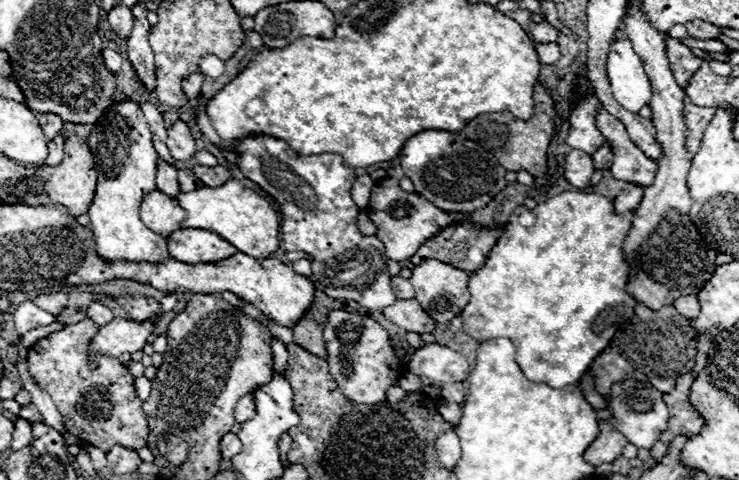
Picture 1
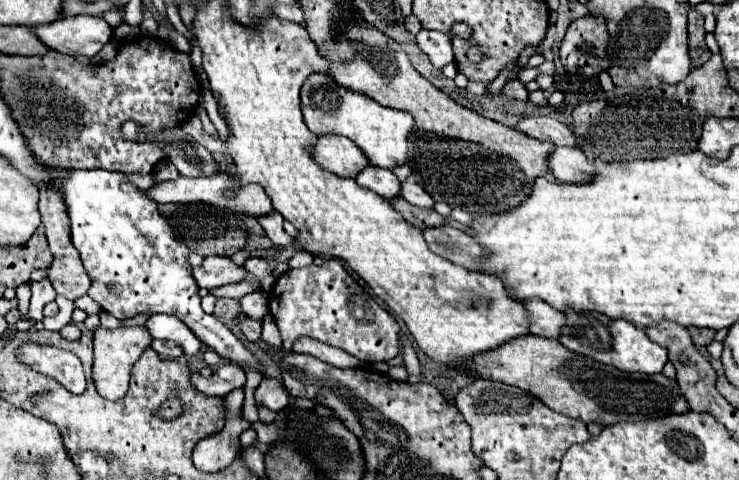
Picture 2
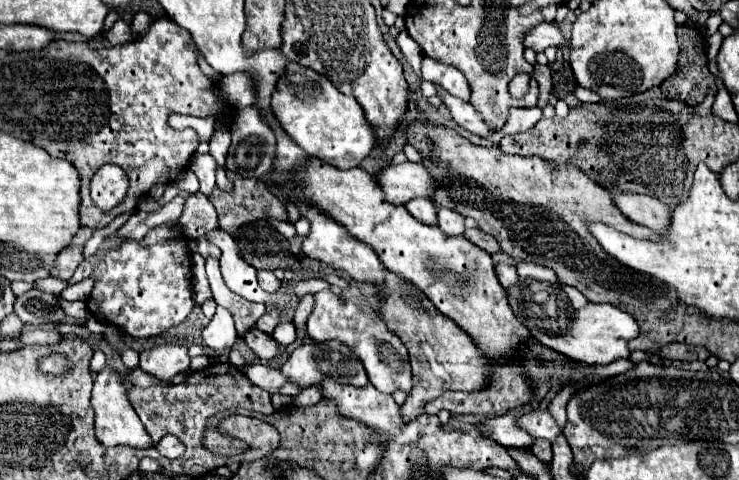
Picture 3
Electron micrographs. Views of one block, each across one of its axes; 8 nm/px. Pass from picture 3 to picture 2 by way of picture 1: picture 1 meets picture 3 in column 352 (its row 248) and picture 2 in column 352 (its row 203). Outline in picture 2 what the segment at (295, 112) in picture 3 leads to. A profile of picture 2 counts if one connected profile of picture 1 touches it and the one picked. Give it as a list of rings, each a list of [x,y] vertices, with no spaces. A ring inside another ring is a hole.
[[[312,74],[302,86],[302,114],[310,132],[340,134],[350,138],[372,162],[372,166],[394,170],[408,162],[408,136],[414,128],[414,118],[408,112],[384,108],[372,98],[346,90],[334,84],[326,74]]]

